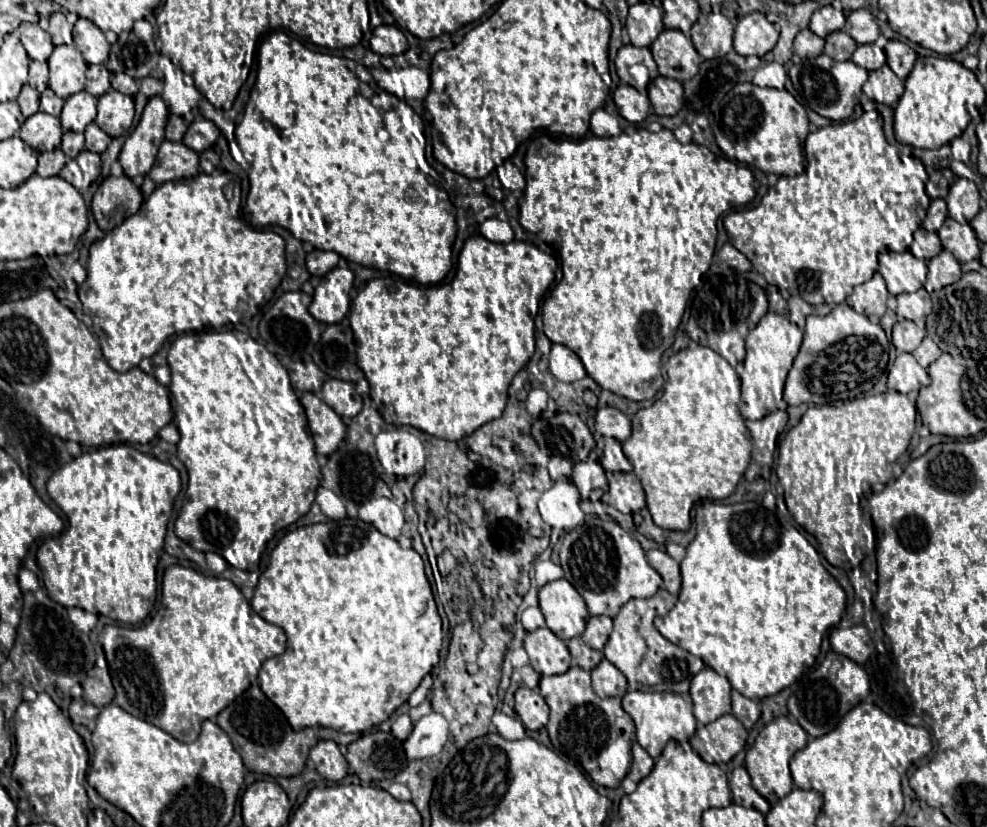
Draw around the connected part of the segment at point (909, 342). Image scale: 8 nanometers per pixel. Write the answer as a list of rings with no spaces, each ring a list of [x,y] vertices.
[[[900,320],[900,322],[894,324],[892,344],[896,346],[898,352],[914,352],[920,346],[924,336],[926,336],[926,330],[918,328],[910,320]]]

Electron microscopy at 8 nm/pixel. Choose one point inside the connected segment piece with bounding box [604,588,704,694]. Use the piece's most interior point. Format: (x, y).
(650, 662)

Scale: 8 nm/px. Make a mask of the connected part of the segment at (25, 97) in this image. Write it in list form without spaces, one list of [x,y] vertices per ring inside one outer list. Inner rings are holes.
[[[26,84],[18,96],[18,104],[22,108],[22,114],[28,118],[32,114],[38,112],[38,100],[40,100],[40,94],[36,88],[32,88],[30,84]]]

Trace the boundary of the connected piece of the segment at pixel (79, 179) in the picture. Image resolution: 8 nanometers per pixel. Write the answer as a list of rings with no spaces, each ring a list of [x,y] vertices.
[[[82,150],[78,156],[70,159],[59,173],[66,182],[76,188],[84,188],[92,184],[101,174],[101,157],[89,150]]]

